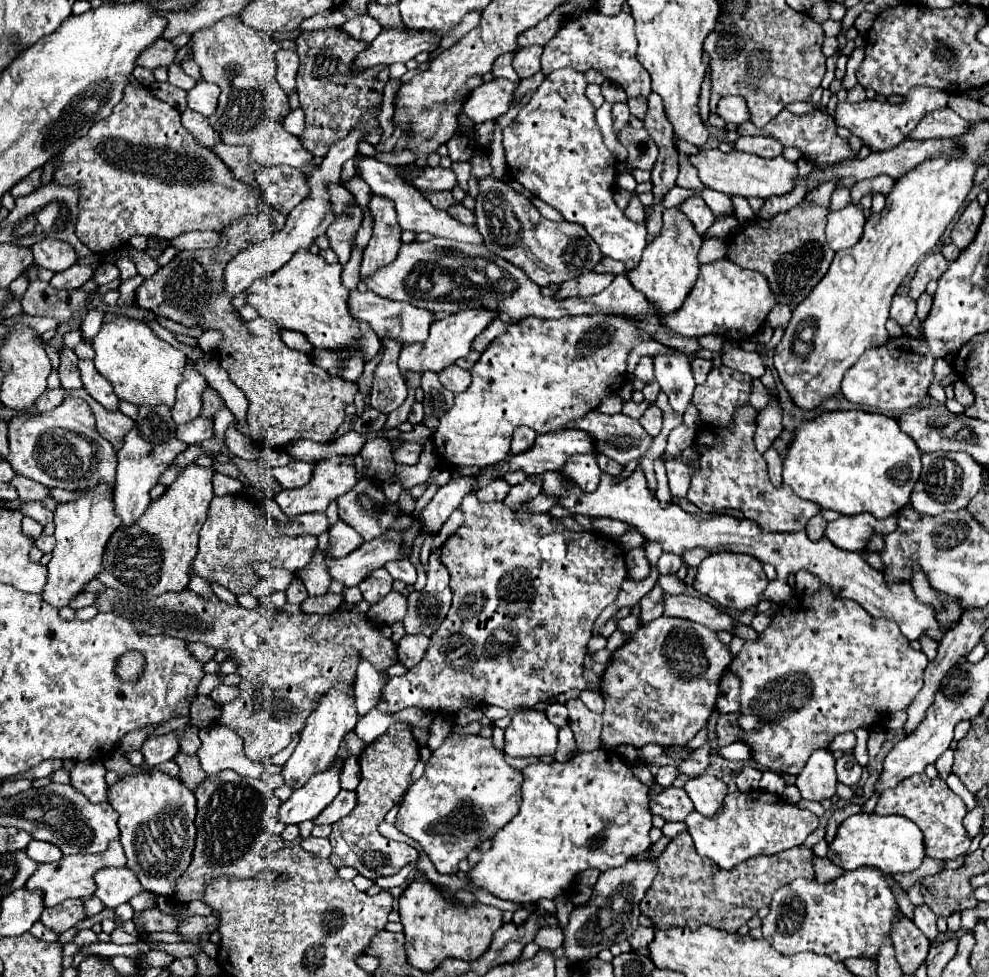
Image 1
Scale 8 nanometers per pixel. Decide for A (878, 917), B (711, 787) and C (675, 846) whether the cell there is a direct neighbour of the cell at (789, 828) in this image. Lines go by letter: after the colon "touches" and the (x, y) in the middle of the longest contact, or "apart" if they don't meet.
A: apart
B: touches (717, 814)
C: touches (741, 862)

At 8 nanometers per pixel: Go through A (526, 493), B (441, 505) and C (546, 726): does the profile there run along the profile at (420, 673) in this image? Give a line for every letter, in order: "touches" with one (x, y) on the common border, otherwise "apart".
A: touches (514, 505)
B: touches (464, 496)
C: touches (525, 707)

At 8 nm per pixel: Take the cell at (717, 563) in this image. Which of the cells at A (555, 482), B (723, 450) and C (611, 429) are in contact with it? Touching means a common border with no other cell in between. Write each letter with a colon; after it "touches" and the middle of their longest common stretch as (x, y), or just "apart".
A: touches (748, 554)
B: apart
C: apart

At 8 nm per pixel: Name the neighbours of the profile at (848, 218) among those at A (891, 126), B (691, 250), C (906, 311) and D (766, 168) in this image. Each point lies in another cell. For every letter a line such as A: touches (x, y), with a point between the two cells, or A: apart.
A: apart
B: apart
C: apart
D: apart

